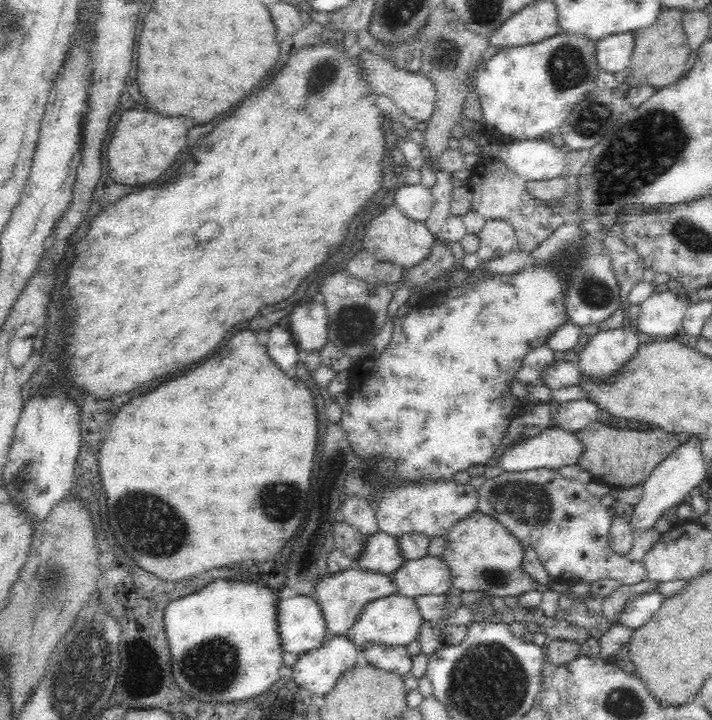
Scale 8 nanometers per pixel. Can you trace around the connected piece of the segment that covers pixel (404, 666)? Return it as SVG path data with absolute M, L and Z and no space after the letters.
M368 643L359 651L370 665L387 673L408 676L412 670L412 654L404 645Z

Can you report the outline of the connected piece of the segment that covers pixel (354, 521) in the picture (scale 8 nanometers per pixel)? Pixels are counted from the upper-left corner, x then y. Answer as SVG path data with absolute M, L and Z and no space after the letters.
M344 495L341 504L344 523L350 524L367 537L380 531L375 508L366 498Z

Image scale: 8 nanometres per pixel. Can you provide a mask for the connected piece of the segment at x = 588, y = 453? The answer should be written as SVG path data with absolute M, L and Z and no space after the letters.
M592 420L574 433L586 445L584 454L576 464L588 470L593 480L615 489L629 489L637 484L646 483L656 466L664 458L668 458L681 444L675 434L668 434L662 429L612 428L602 424L600 420Z

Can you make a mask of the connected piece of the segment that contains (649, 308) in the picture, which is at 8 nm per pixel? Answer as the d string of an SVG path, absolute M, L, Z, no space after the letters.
M654 292L640 304L640 313L632 326L651 339L676 335L683 321L687 303L682 294Z

